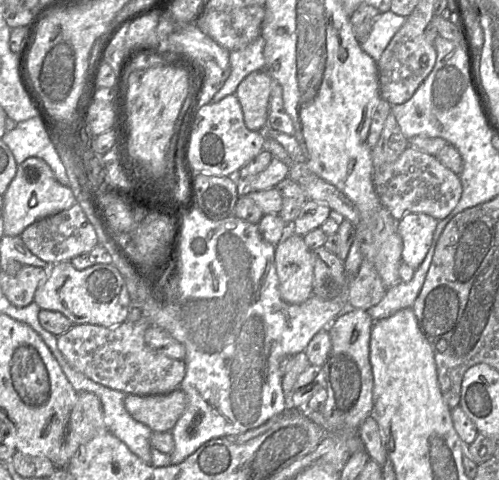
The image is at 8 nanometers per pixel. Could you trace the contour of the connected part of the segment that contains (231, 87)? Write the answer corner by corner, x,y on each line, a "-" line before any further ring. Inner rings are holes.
260,35
244,49
230,51
230,75
210,103
217,103
222,98
235,94
237,87
250,73
265,69
263,54
264,39

